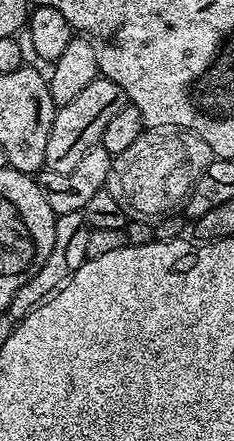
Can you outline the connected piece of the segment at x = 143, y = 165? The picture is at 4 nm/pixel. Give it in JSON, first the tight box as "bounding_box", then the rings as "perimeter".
{"bounding_box":[104,128,212,222],"perimeter":[[[146,128],[123,154],[113,157],[104,188],[119,202],[126,217],[156,222],[184,205],[194,182],[212,159],[207,142],[186,128]]]}

